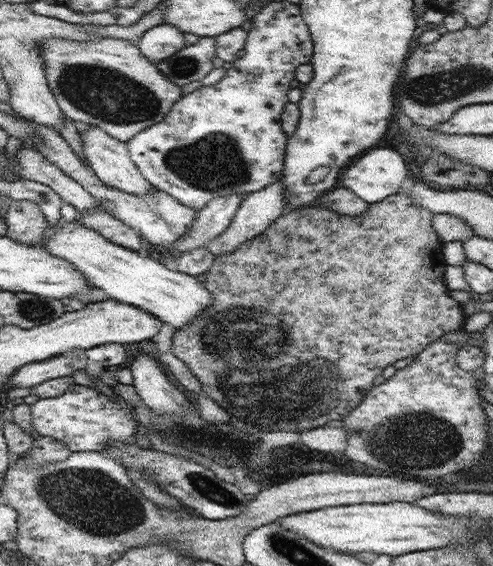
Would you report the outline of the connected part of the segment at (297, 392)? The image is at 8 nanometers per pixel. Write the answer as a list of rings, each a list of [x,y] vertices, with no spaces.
[[[408,187],[400,189],[396,195],[390,195],[378,203],[368,205],[368,211],[358,217],[336,215],[318,203],[306,205],[304,209],[286,211],[272,225],[268,225],[266,231],[240,243],[232,253],[220,255],[214,259],[214,263],[208,269],[206,279],[204,279],[204,287],[212,293],[214,301],[212,301],[212,305],[202,309],[202,313],[198,317],[194,317],[192,323],[186,323],[184,327],[174,331],[172,353],[180,361],[186,363],[186,367],[200,381],[202,391],[212,401],[216,401],[218,407],[224,413],[228,413],[228,417],[236,425],[242,425],[242,427],[250,425],[250,427],[264,431],[264,423],[266,423],[266,431],[288,431],[288,427],[292,427],[292,431],[306,433],[310,429],[324,427],[328,421],[346,419],[346,415],[356,407],[356,403],[364,399],[362,395],[366,395],[374,387],[372,385],[374,377],[380,375],[388,365],[396,363],[398,359],[416,357],[430,343],[434,343],[436,339],[440,339],[442,335],[446,335],[450,331],[452,333],[460,331],[464,325],[462,307],[460,307],[460,303],[456,303],[448,297],[450,289],[444,285],[444,269],[446,269],[446,263],[442,259],[444,243],[438,239],[438,235],[432,227],[432,217],[434,215],[430,215],[430,213],[422,211],[418,205],[414,205],[414,199],[410,197]]]

